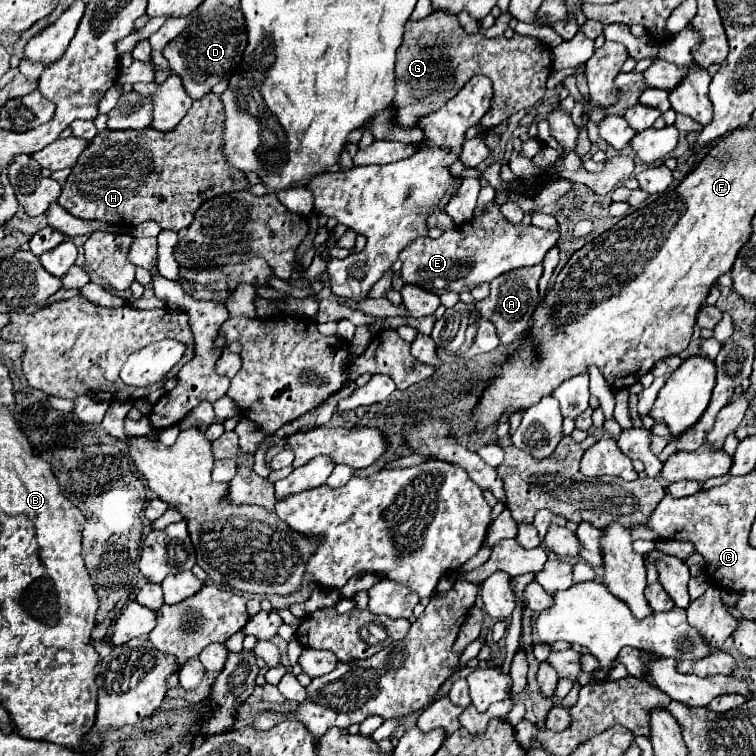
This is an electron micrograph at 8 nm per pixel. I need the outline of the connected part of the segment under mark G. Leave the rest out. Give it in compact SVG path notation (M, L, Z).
M431 12L417 22L409 20L395 64L395 100L391 102L395 124L415 128L421 116L439 110L475 74L483 74L493 82L491 108L479 120L483 130L493 130L513 112L531 108L543 98L545 80L551 74L551 48L531 36L485 38L483 34L467 34L459 20L447 16L447 12Z

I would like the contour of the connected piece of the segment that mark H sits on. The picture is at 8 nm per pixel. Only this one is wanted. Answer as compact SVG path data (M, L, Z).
M217 94L203 96L193 102L189 114L173 132L159 132L155 128L145 130L103 130L99 132L85 152L79 156L67 186L59 196L59 204L73 216L85 220L101 220L109 224L137 226L147 220L155 220L163 230L185 230L189 228L197 208L215 196L227 192L249 190L251 184L245 172L233 168L223 156L223 102Z

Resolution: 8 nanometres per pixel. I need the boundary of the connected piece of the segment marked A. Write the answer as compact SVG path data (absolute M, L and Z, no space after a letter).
M535 264L531 268L517 268L515 272L507 272L503 276L497 276L491 282L491 294L477 302L477 310L481 312L483 318L491 320L497 328L497 336L501 344L513 344L521 338L525 328L529 328L529 320L533 316L533 310L539 304L539 294L537 294L537 282L543 274L543 264Z

